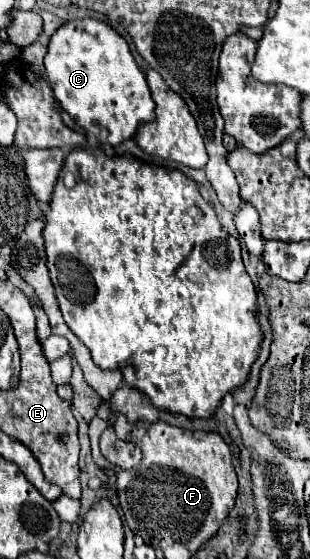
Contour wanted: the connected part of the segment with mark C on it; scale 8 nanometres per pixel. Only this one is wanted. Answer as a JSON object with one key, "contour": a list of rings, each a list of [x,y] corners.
{"contour":[[[84,18],[62,24],[50,36],[44,66],[62,110],[88,134],[98,136],[100,130],[108,130],[112,146],[132,138],[140,122],[154,118],[154,102],[144,72],[134,62],[126,40],[104,22]]]}

